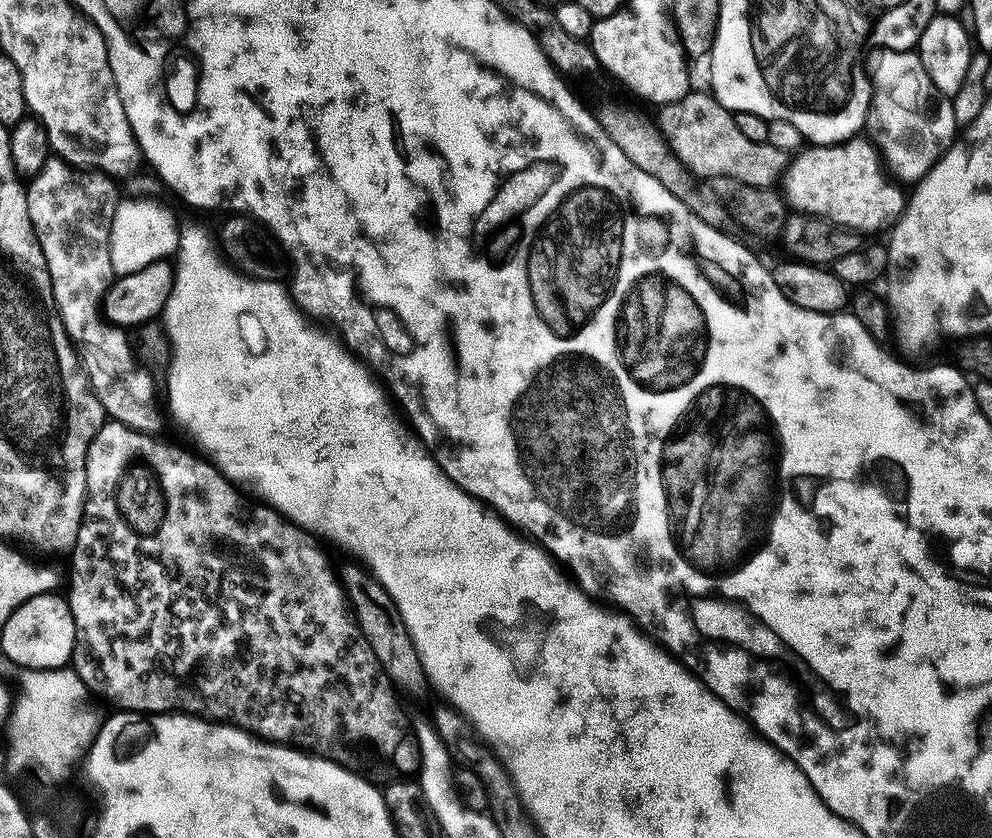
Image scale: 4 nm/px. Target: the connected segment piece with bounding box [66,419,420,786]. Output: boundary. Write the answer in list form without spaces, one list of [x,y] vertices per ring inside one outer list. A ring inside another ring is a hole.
[[[109,419],[98,430],[94,442],[88,448],[86,458],[86,482],[88,495],[84,498],[84,521],[80,524],[76,544],[70,549],[72,556],[72,593],[66,599],[74,616],[76,627],[76,645],[73,647],[71,667],[82,678],[89,693],[98,692],[117,700],[121,709],[145,714],[187,714],[207,718],[221,724],[234,724],[262,740],[271,740],[274,744],[286,744],[301,749],[314,756],[323,756],[351,772],[357,772],[365,780],[371,780],[377,786],[391,784],[394,780],[403,780],[417,775],[420,767],[420,747],[416,745],[413,725],[408,724],[408,716],[400,709],[396,701],[393,681],[384,672],[374,650],[356,625],[356,618],[348,607],[348,598],[337,573],[332,572],[322,549],[316,545],[311,531],[305,530],[280,515],[273,507],[255,508],[247,504],[236,493],[231,479],[215,463],[207,464],[200,456],[191,456],[178,448],[156,440],[155,435],[147,432],[133,432],[124,424]],[[127,460],[143,462],[154,470],[156,481],[164,491],[166,514],[158,531],[150,536],[141,536],[138,532],[123,530],[118,519],[116,491],[122,477],[122,469]]]

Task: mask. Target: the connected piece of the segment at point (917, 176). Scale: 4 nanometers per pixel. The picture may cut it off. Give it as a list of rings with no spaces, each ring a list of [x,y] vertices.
[[[884,50],[879,53],[876,65],[871,65],[872,101],[868,107],[866,136],[876,145],[887,171],[897,181],[915,182],[923,178],[943,156],[946,149],[957,139],[958,125],[954,118],[954,106],[949,97],[943,96],[930,82],[930,74],[926,74],[926,66],[922,66],[919,55],[912,50]]]

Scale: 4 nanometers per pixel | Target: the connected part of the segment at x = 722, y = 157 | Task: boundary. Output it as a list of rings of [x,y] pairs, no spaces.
[[[689,91],[678,102],[665,104],[659,109],[658,128],[672,153],[701,178],[725,176],[755,188],[779,185],[789,169],[789,153],[768,143],[750,142],[750,138],[744,137],[742,130],[738,130],[735,115],[723,108],[715,96],[704,92]]]

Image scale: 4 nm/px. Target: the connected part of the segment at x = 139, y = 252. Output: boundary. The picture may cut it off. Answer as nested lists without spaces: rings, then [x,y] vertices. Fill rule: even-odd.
[[[124,200],[116,206],[114,222],[110,230],[110,262],[117,277],[142,270],[161,257],[168,258],[180,244],[180,232],[172,216],[160,204],[152,200]]]

